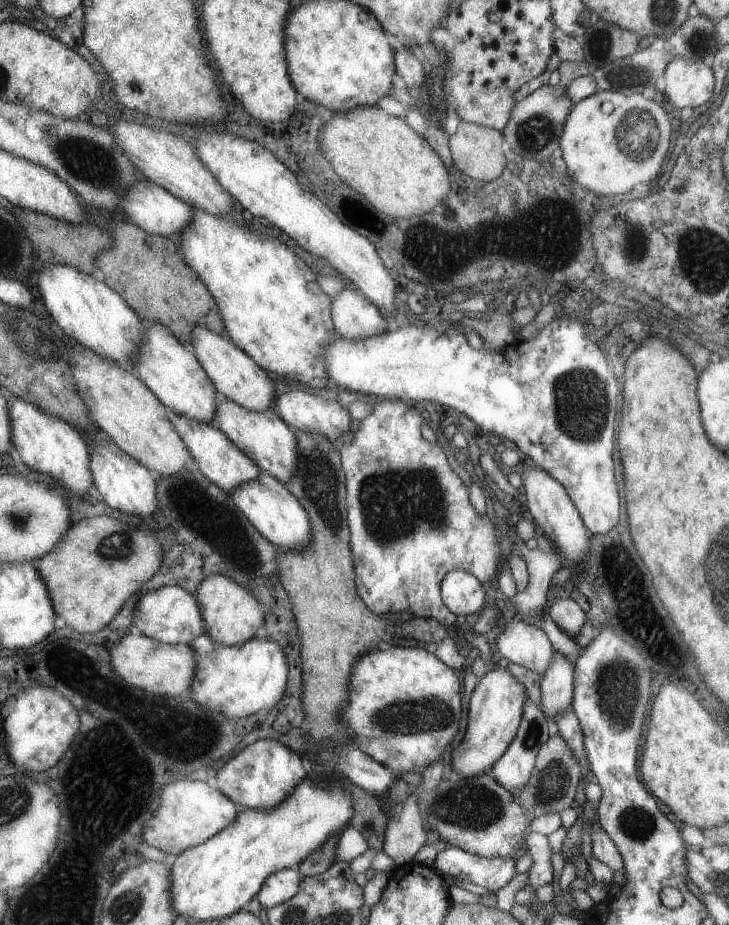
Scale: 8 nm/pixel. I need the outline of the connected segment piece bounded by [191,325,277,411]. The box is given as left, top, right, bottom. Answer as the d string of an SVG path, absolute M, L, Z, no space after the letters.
M199 325L194 328L191 344L191 348L197 355L199 362L205 367L205 372L212 378L220 396L231 399L252 411L266 411L271 408L273 400L276 402L275 386L271 382L273 375L268 370L265 370L252 356L249 356L240 346L237 346L231 338L218 335L207 327Z

